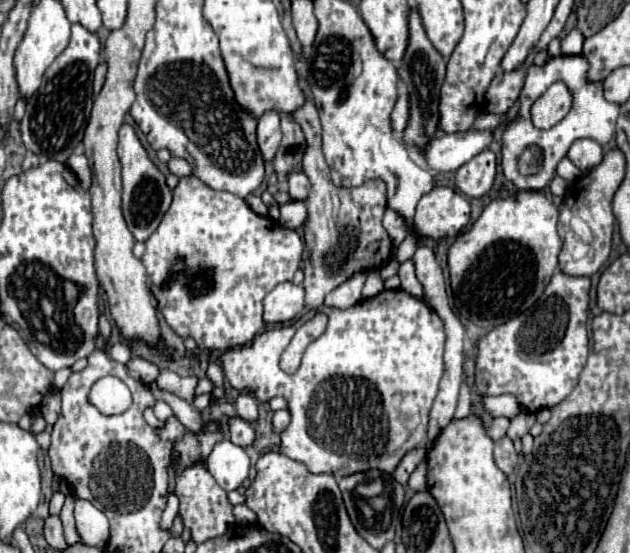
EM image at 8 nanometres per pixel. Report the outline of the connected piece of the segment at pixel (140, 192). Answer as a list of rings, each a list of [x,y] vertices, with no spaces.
[[[124,123],[120,127],[120,141],[118,141],[118,157],[122,163],[122,211],[124,219],[136,237],[136,241],[146,241],[156,227],[160,225],[164,213],[172,203],[172,189],[166,185],[166,175],[150,161],[146,149],[142,147],[136,131],[132,125]]]

